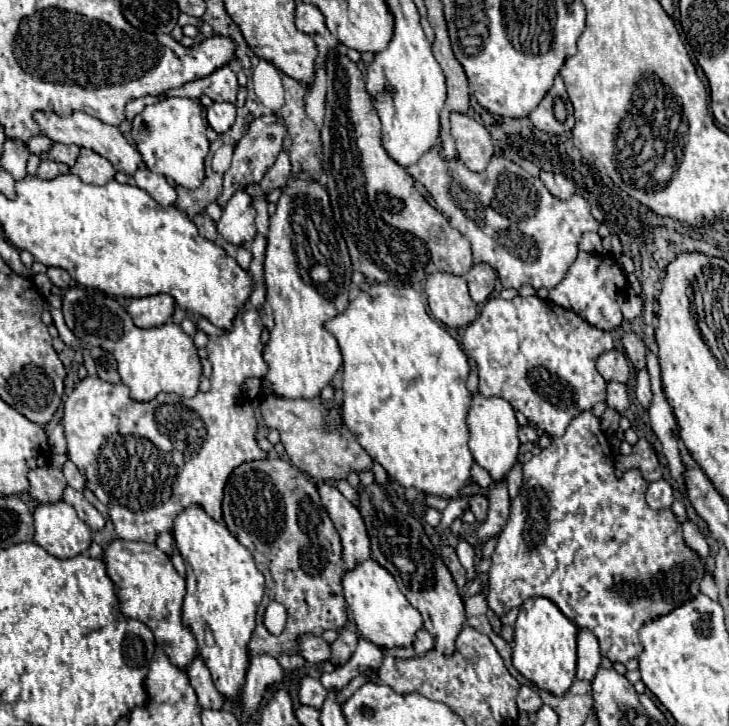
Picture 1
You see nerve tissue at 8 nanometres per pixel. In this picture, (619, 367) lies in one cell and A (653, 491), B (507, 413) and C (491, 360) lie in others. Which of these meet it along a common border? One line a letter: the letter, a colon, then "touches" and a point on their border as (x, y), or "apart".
A: apart
B: apart
C: touches (596, 367)

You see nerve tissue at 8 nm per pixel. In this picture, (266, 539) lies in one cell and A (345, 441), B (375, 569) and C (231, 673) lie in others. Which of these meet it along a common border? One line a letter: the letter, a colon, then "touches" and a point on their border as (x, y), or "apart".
A: touches (300, 469)
B: touches (342, 592)
C: touches (258, 570)

